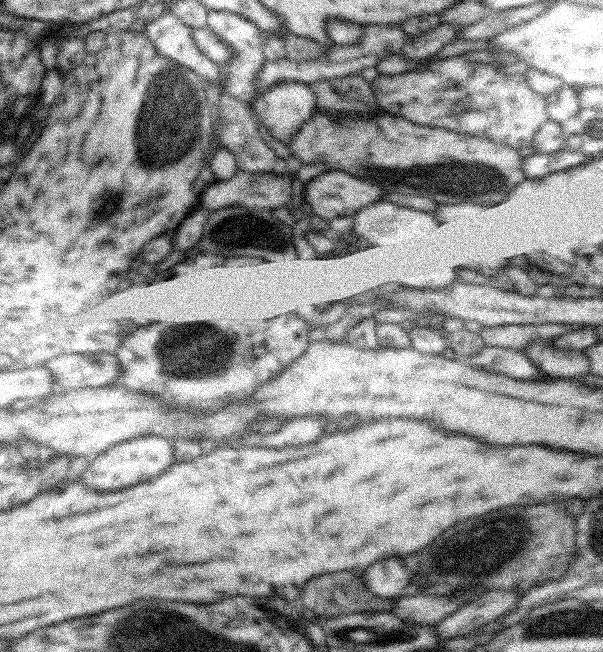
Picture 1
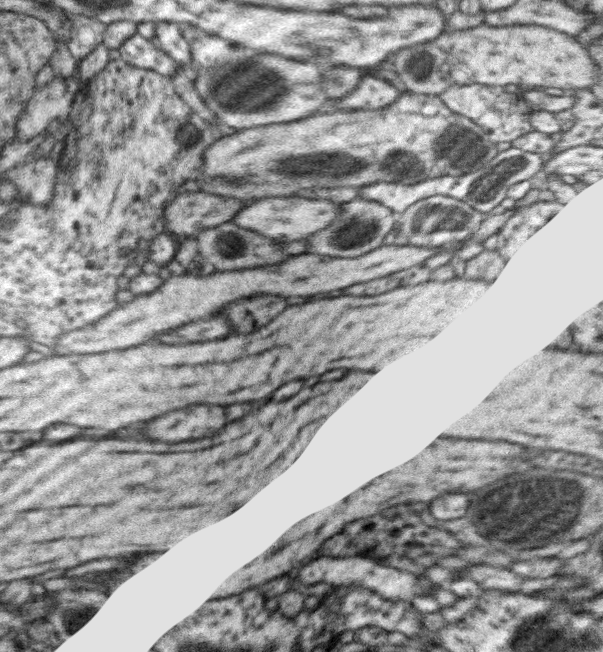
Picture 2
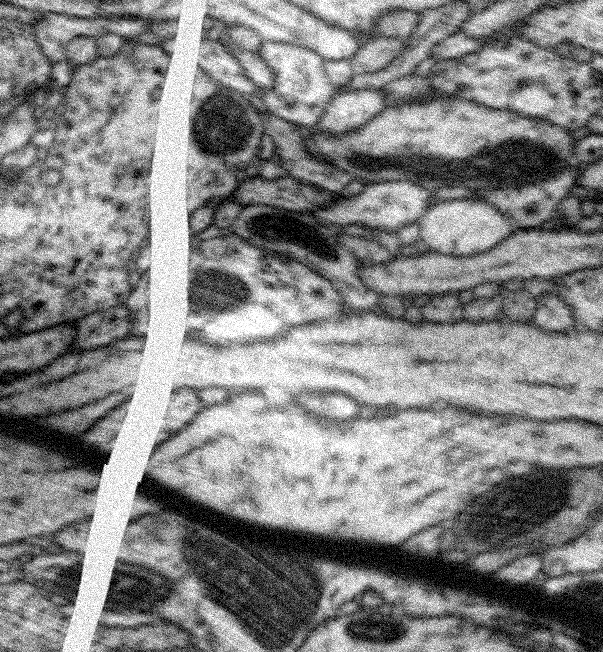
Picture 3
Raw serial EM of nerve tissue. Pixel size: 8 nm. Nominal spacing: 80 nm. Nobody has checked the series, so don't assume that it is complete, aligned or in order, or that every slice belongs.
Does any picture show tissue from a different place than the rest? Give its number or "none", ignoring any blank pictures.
none

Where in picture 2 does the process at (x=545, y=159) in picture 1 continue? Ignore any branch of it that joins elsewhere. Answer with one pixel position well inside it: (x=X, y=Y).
(x=487, y=189)

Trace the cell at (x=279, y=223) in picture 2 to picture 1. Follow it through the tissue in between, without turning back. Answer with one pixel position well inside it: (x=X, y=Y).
(x=339, y=193)

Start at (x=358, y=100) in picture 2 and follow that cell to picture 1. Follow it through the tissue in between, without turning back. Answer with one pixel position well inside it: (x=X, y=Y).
(x=281, y=114)

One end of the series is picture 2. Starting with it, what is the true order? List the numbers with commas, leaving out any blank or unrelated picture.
2, 3, 1

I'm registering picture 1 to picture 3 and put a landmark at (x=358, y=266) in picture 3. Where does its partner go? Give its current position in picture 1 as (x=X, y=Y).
(x=299, y=252)

